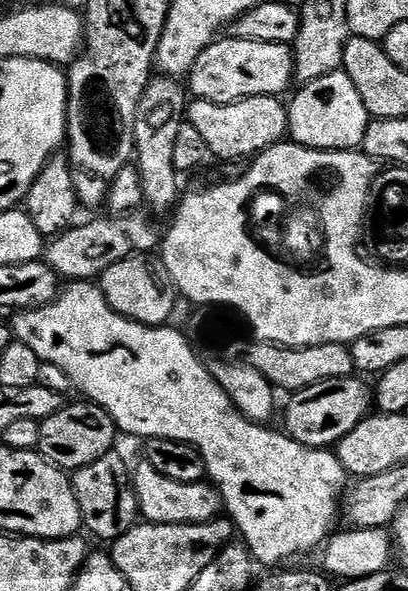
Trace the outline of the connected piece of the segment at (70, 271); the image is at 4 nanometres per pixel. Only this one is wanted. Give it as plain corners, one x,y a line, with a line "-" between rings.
136,211
130,215
115,215
110,218
112,221
87,221
84,225
76,224
66,229
46,246
46,264
59,276
74,283
102,278
113,263
121,263
121,259
132,256
133,251
139,255
150,254
151,248
160,244
161,237
141,214

